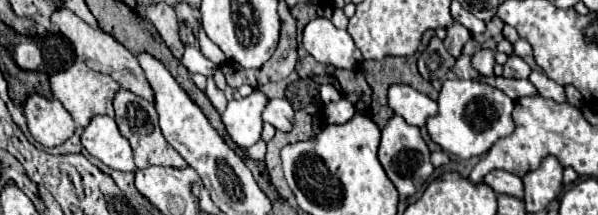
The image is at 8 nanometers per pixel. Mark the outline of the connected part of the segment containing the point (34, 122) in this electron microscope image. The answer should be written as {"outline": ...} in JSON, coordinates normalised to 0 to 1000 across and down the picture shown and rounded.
{"outline":[[[55,437],[42,474],[38,521],[52,633],[75,688],[105,670],[125,614],[125,567],[99,465],[79,465],[65,437]]]}

